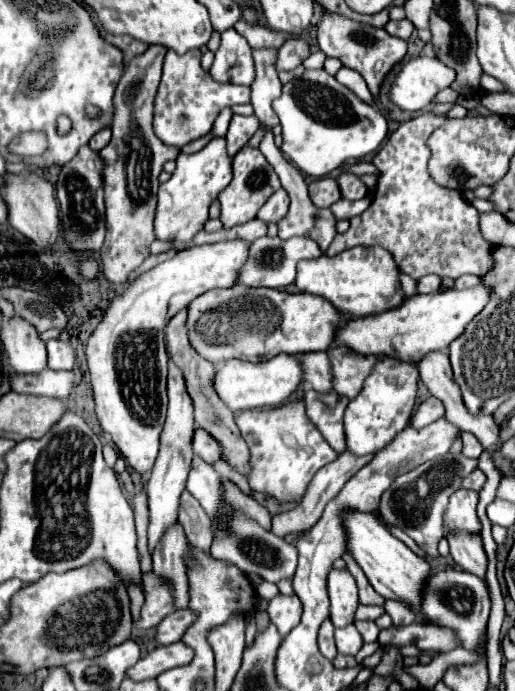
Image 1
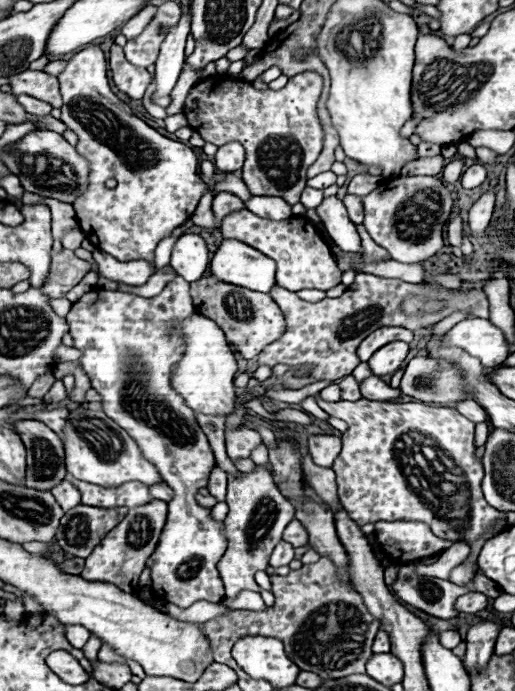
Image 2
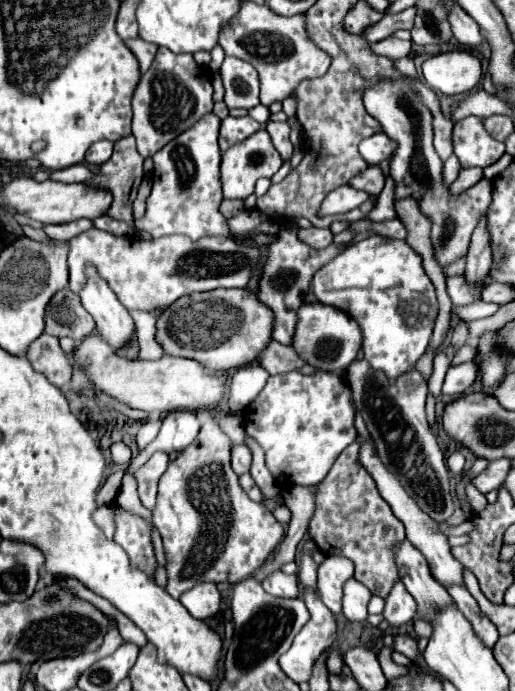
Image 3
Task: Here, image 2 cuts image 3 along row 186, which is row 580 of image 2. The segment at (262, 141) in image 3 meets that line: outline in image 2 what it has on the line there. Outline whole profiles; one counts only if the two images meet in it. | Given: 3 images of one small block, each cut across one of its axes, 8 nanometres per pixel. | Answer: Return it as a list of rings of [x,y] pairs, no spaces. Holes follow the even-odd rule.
[[[256,466],[254,472],[242,472],[238,476],[228,474],[226,504],[230,508],[224,520],[228,548],[218,562],[218,570],[226,586],[226,596],[234,598],[240,590],[260,590],[254,582],[254,574],[258,570],[266,570],[272,548],[278,544],[284,528],[294,518],[294,506],[278,492],[278,488],[274,488],[272,474],[264,466]]]

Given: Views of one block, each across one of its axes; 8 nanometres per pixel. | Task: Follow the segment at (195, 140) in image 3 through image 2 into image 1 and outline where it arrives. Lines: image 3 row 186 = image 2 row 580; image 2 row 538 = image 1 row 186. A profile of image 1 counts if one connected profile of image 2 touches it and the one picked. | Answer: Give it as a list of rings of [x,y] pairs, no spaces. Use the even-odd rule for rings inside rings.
[[[212,138],[196,154],[176,156],[176,170],[172,172],[172,178],[160,184],[160,190],[158,190],[158,208],[156,208],[156,220],[154,220],[156,240],[190,244],[192,238],[204,228],[204,222],[208,220],[210,204],[230,184],[230,180],[232,180],[232,162],[226,154],[224,138]]]

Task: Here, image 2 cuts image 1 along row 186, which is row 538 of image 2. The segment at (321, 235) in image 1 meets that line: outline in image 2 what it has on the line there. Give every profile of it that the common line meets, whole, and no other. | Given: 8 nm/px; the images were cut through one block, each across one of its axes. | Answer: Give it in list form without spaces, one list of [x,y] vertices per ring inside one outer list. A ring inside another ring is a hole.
[[[292,520],[292,522],[286,526],[282,538],[284,538],[286,542],[290,542],[294,548],[300,548],[300,546],[306,544],[306,540],[308,540],[308,532],[306,532],[306,528],[304,528],[298,520]]]

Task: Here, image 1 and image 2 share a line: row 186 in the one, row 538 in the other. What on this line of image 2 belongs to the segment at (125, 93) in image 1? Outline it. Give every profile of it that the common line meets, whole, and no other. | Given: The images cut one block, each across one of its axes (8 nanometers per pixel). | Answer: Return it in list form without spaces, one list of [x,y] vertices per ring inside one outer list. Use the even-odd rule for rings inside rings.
[[[152,500],[148,504],[142,504],[140,508],[130,508],[128,516],[116,528],[112,528],[112,532],[108,532],[108,536],[86,558],[86,566],[80,576],[86,580],[110,582],[124,592],[136,592],[144,564],[148,556],[154,552],[160,532],[166,524],[166,514],[168,514],[168,504],[160,500]]]

